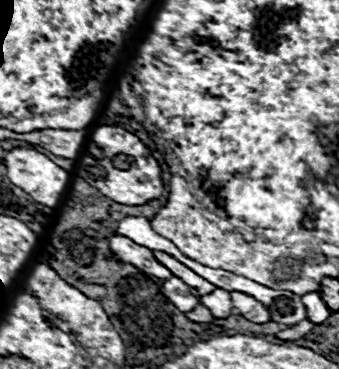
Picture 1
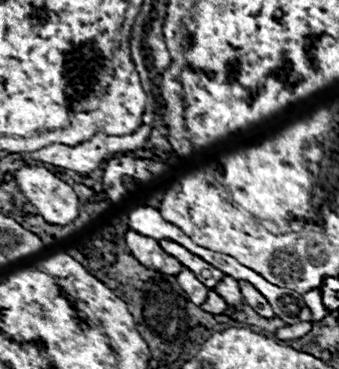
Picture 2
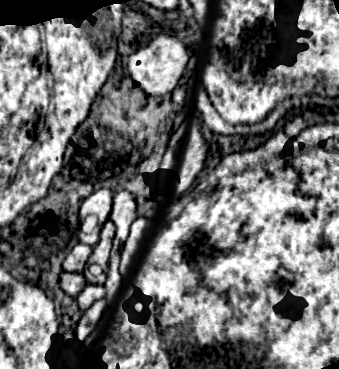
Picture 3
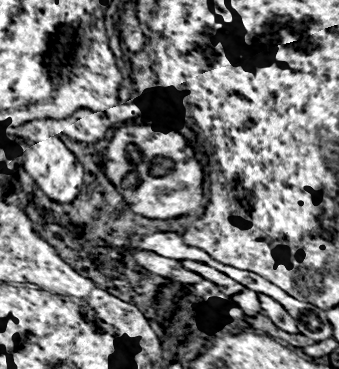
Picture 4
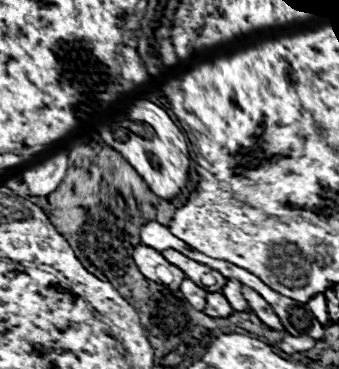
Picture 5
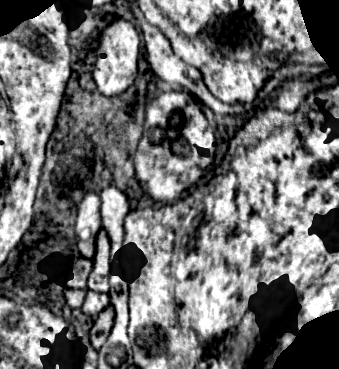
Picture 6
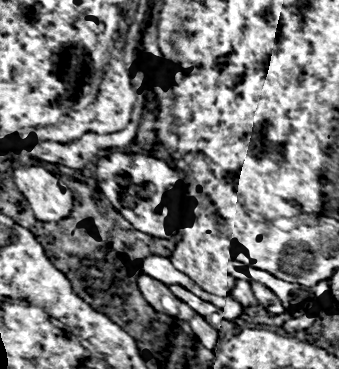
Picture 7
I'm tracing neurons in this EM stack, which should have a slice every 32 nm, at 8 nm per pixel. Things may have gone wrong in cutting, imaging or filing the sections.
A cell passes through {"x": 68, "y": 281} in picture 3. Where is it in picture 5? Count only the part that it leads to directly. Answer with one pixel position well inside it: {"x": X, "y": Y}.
{"x": 217, "y": 306}

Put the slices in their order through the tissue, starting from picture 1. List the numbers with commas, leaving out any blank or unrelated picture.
1, 4, 6, 2, 7, 3, 5

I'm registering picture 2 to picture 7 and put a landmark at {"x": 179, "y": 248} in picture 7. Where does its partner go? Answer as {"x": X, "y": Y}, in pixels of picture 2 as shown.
{"x": 171, "y": 197}

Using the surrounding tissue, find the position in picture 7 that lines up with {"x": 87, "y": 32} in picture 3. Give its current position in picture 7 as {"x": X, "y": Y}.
{"x": 0, "y": 248}

